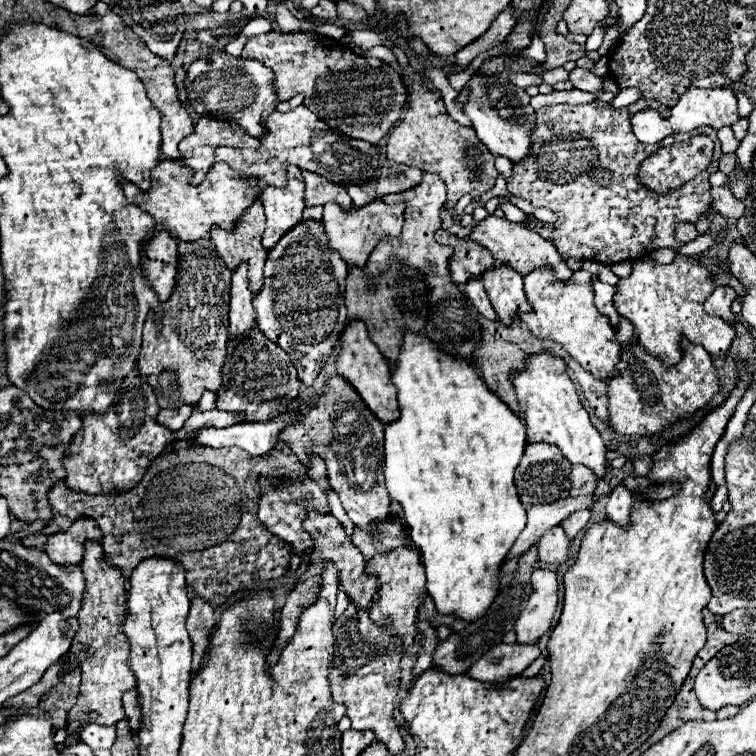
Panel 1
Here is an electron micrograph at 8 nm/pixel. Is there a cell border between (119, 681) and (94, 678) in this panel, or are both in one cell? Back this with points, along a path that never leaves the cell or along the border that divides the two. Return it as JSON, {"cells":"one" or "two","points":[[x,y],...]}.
{"cells":"one","points":[[107,678]]}

